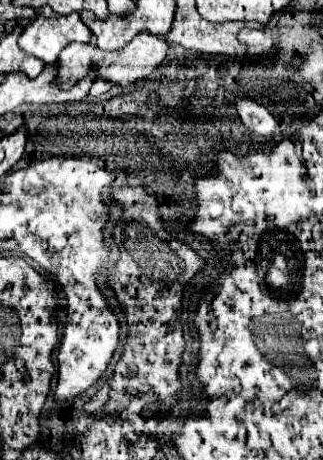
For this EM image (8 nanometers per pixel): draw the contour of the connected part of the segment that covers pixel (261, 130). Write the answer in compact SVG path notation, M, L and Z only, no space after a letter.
M239 99L237 112L241 122L257 135L271 135L277 127L277 119L269 113L269 109L251 99Z

